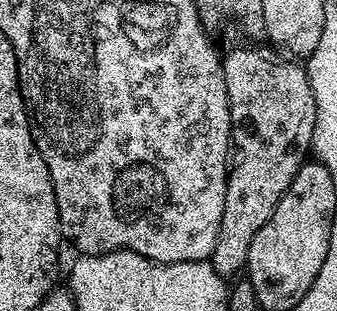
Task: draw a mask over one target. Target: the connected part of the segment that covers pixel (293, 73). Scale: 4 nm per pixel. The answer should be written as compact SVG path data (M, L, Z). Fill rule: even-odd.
M242 43L239 49L222 57L222 70L228 87L232 160L226 175L224 215L220 219L216 247L209 262L216 273L234 279L246 268L248 247L252 247L256 231L268 223L272 211L276 211L276 203L280 203L292 179L296 179L296 171L308 159L316 131L316 95L312 95L312 83L306 74L305 64L266 43Z

